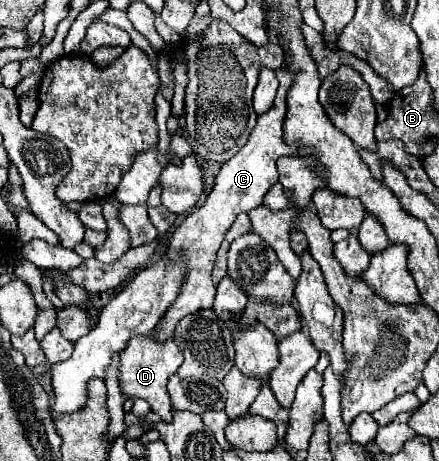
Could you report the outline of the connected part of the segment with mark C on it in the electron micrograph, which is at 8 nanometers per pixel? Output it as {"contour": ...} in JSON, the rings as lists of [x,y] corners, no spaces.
{"contour":[[[281,68],[276,73],[279,81],[276,98],[273,106],[261,114],[257,118],[257,126],[253,128],[247,144],[229,160],[221,166],[219,174],[215,176],[215,186],[209,192],[205,204],[201,204],[197,210],[193,210],[179,228],[175,228],[173,238],[169,240],[169,258],[187,258],[187,278],[185,284],[177,296],[177,300],[167,308],[163,320],[157,326],[157,338],[169,338],[177,326],[177,322],[187,316],[187,314],[195,314],[197,310],[203,308],[211,308],[213,306],[213,298],[215,298],[215,286],[211,282],[211,270],[213,270],[213,262],[215,262],[215,254],[221,246],[221,240],[225,236],[225,232],[229,230],[229,226],[235,222],[239,212],[249,212],[251,208],[257,208],[259,204],[263,204],[263,198],[267,194],[267,190],[277,182],[279,174],[277,174],[277,158],[281,156],[301,156],[301,154],[309,154],[311,148],[297,148],[297,146],[289,146],[283,140],[283,122],[285,122],[285,114],[287,114],[287,92],[293,86],[293,80],[297,76],[297,72],[291,72],[287,68]]]}

